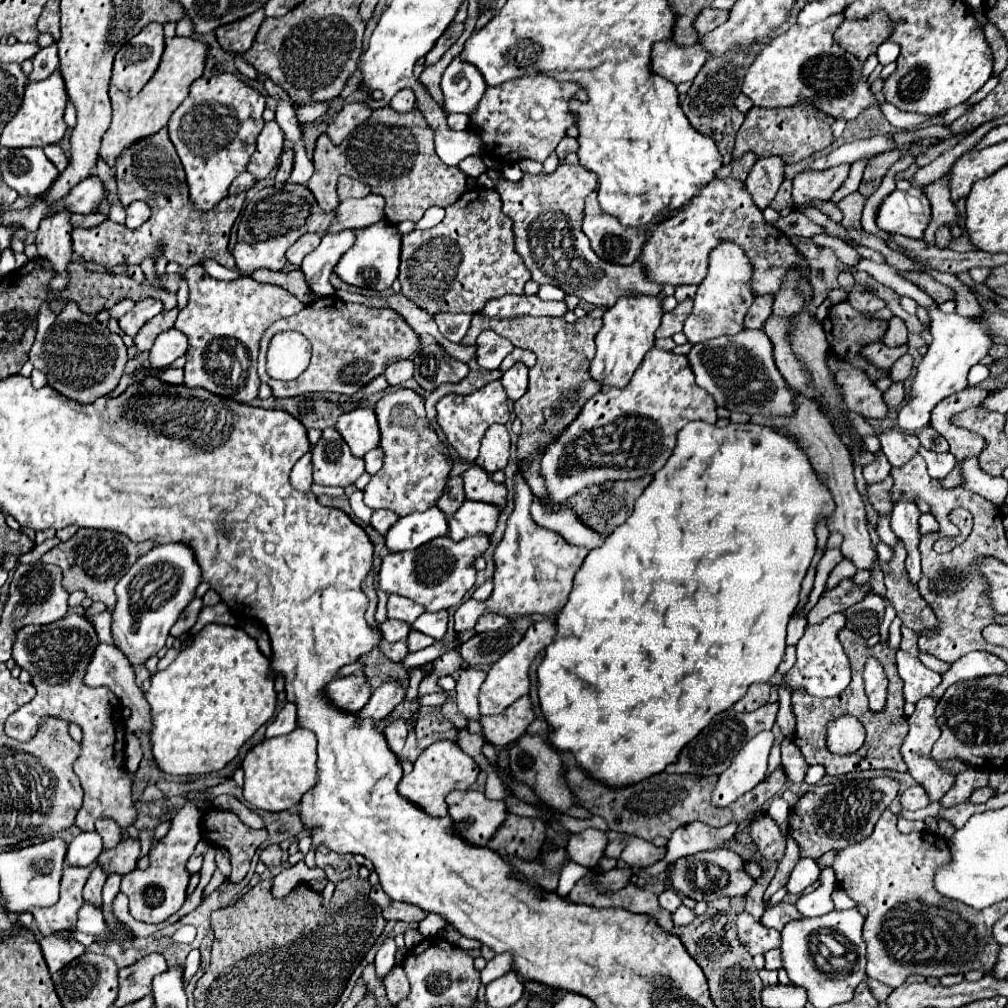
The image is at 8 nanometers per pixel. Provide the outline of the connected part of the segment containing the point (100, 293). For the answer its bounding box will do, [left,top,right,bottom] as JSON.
[63,262,177,316]

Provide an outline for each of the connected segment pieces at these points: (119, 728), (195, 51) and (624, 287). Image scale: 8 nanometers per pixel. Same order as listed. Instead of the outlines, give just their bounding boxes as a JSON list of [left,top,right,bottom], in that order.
[[5,614,137,840],[99,36,207,174],[487,164,663,308]]

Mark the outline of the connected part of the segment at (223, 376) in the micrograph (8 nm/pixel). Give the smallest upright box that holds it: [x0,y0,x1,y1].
[175,266,303,404]

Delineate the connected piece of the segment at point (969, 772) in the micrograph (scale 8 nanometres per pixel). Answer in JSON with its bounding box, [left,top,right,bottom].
[941,768,989,808]

